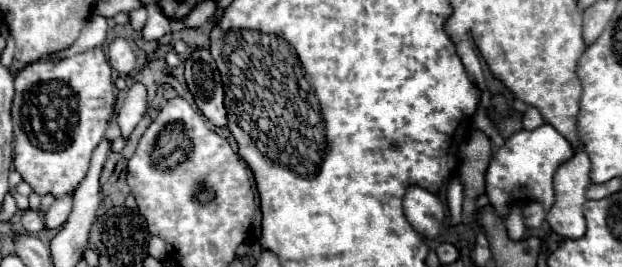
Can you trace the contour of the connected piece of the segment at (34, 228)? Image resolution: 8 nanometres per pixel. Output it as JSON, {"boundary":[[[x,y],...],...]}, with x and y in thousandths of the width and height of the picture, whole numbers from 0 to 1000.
{"boundary":[[[40,787],[40,794],[37,794],[34,839],[37,839],[37,854],[40,854],[47,876],[59,876],[63,861],[69,861],[66,801],[63,801],[63,794],[53,794],[53,787]]]}

